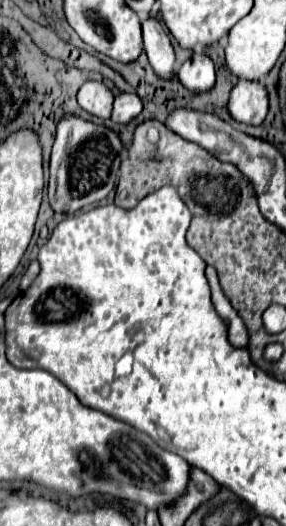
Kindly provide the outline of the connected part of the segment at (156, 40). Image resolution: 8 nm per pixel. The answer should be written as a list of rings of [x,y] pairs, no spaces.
[[[159,19],[143,21],[143,49],[149,57],[149,63],[163,81],[173,81],[175,75],[175,55],[167,29]]]

